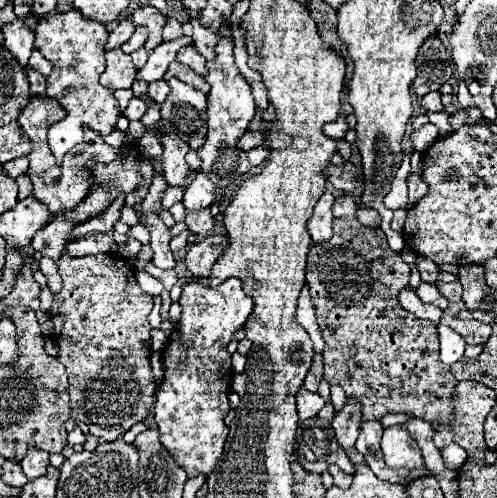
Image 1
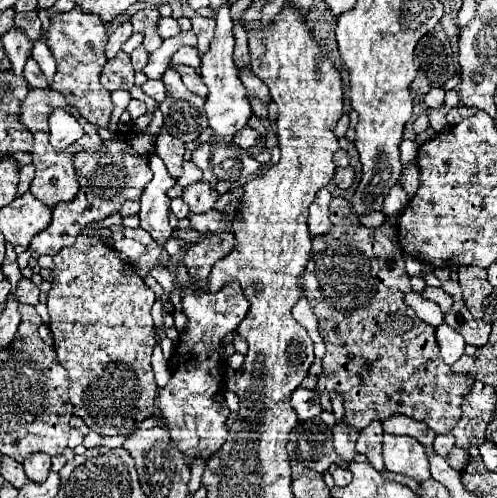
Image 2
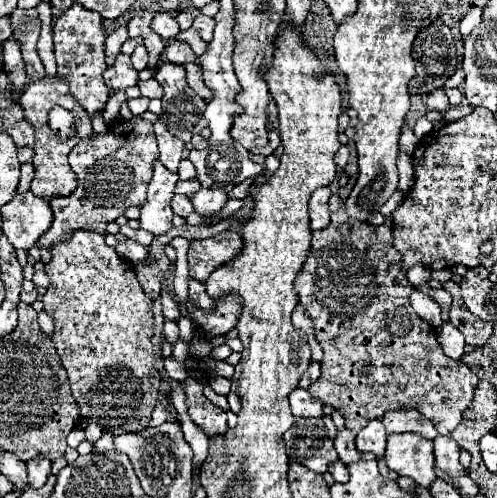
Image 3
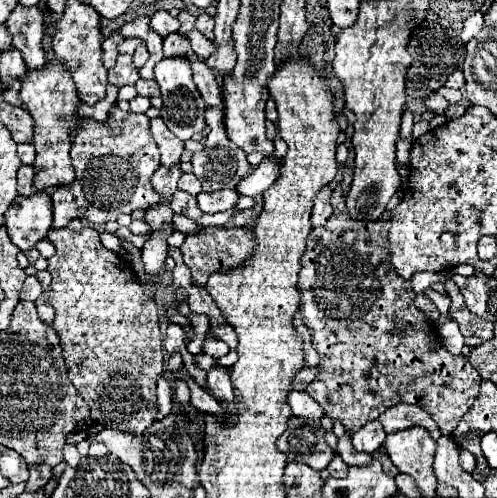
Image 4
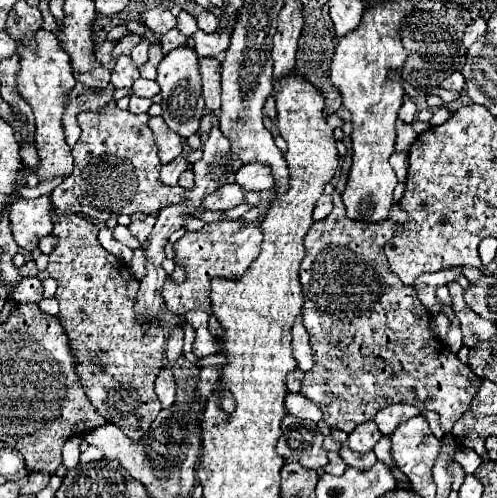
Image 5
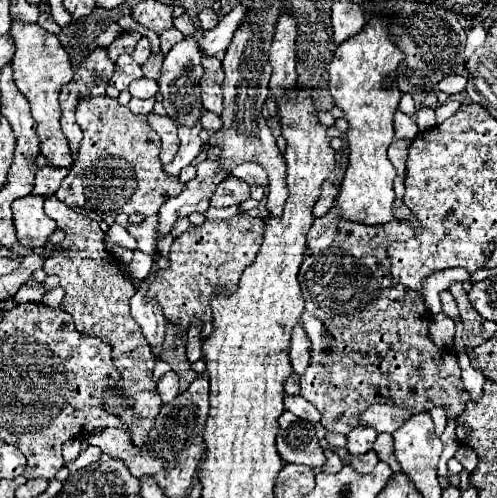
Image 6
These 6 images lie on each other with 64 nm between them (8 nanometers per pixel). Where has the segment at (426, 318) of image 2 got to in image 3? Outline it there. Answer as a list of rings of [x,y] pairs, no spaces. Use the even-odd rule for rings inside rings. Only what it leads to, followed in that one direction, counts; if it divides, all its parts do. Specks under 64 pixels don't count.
[[[412,290],[410,294],[410,304],[414,308],[414,312],[424,320],[428,322],[430,326],[438,328],[442,324],[442,316],[440,316],[440,306],[426,294],[418,292],[418,290]]]

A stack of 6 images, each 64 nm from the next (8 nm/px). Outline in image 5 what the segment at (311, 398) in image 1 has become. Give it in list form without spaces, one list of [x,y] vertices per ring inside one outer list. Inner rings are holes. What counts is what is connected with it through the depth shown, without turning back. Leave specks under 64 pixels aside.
[[[290,392],[286,396],[286,408],[290,414],[298,416],[298,418],[306,418],[306,420],[312,420],[312,422],[318,422],[322,420],[322,412],[320,408],[316,408],[316,404],[312,404],[306,396],[302,394],[294,394]]]

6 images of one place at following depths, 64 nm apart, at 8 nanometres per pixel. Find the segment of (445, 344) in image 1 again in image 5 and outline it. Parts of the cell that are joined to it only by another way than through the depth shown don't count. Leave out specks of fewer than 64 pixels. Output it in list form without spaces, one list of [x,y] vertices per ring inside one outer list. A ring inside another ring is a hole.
[[[456,324],[450,326],[450,330],[448,330],[446,338],[444,338],[444,344],[446,344],[448,350],[452,350],[454,354],[462,348],[462,332],[460,332],[460,326],[456,326]]]

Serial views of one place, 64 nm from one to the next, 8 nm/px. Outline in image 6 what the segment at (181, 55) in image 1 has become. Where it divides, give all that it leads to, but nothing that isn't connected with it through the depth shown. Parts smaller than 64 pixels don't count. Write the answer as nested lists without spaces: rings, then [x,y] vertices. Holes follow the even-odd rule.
[[[170,28],[170,30],[166,30],[166,32],[162,32],[160,34],[160,50],[162,50],[162,54],[166,54],[176,42],[180,42],[184,36],[182,36],[182,32],[178,32],[176,28]]]

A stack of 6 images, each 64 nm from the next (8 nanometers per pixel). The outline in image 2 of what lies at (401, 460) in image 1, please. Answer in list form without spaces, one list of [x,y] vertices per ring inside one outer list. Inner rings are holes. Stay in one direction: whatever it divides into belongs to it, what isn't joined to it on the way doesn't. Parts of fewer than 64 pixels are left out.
[[[384,434],[384,462],[386,470],[406,474],[416,482],[424,482],[430,478],[430,464],[426,458],[424,446],[410,438],[398,434]]]

